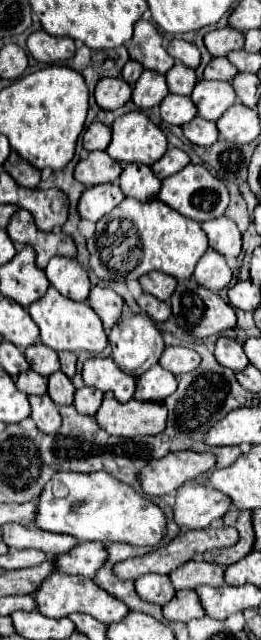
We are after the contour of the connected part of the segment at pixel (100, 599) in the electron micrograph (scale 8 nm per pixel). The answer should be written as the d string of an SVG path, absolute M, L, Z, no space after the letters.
M62 572L50 574L44 580L44 584L36 592L36 602L38 602L38 610L48 618L64 618L66 614L82 612L82 614L94 616L96 620L100 620L104 624L120 622L130 612L130 608L122 600L118 600L116 596L102 590L94 580L80 578L80 576L70 576L70 574L62 574Z

